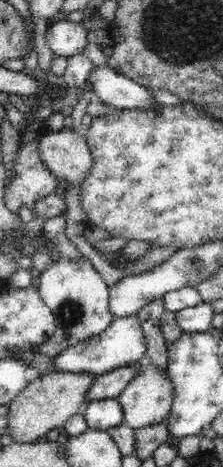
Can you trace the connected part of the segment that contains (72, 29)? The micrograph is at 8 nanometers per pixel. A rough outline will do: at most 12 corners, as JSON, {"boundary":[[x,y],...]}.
{"boundary":[[60,16],[45,33],[53,57],[83,52],[88,31]]}

